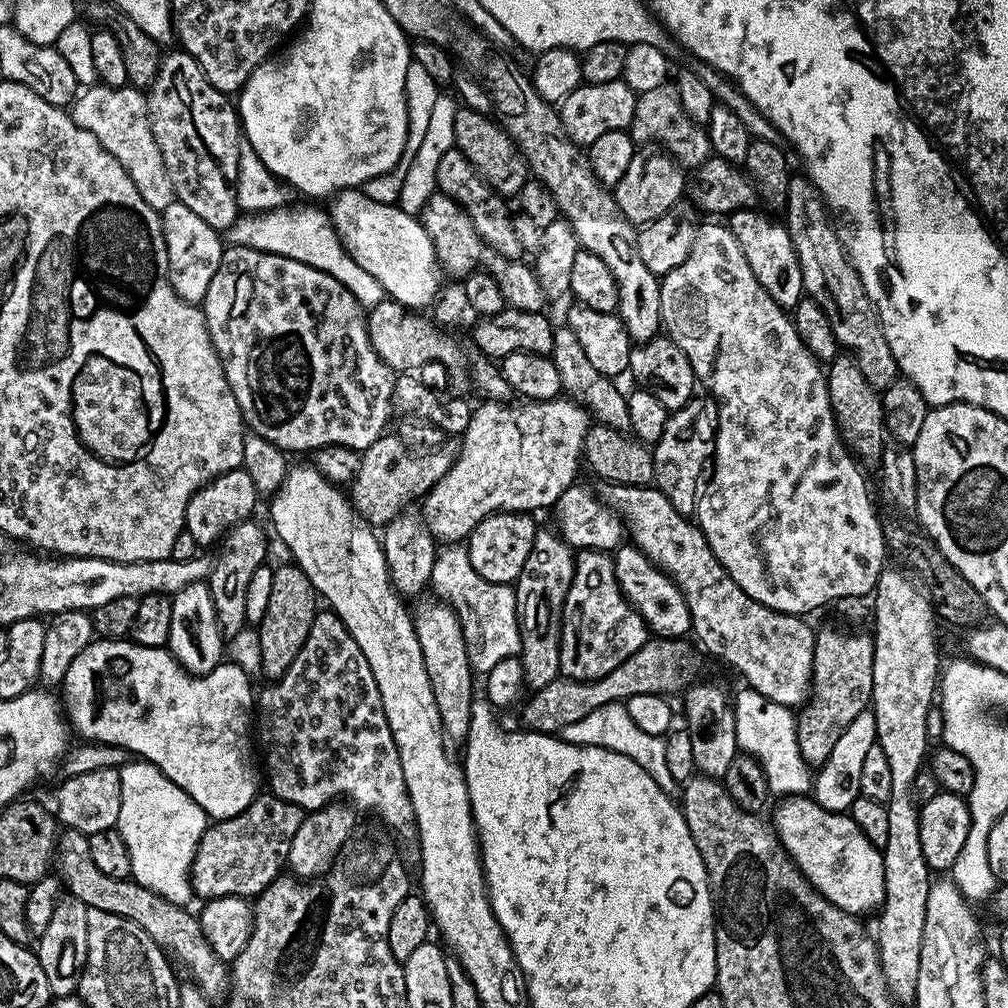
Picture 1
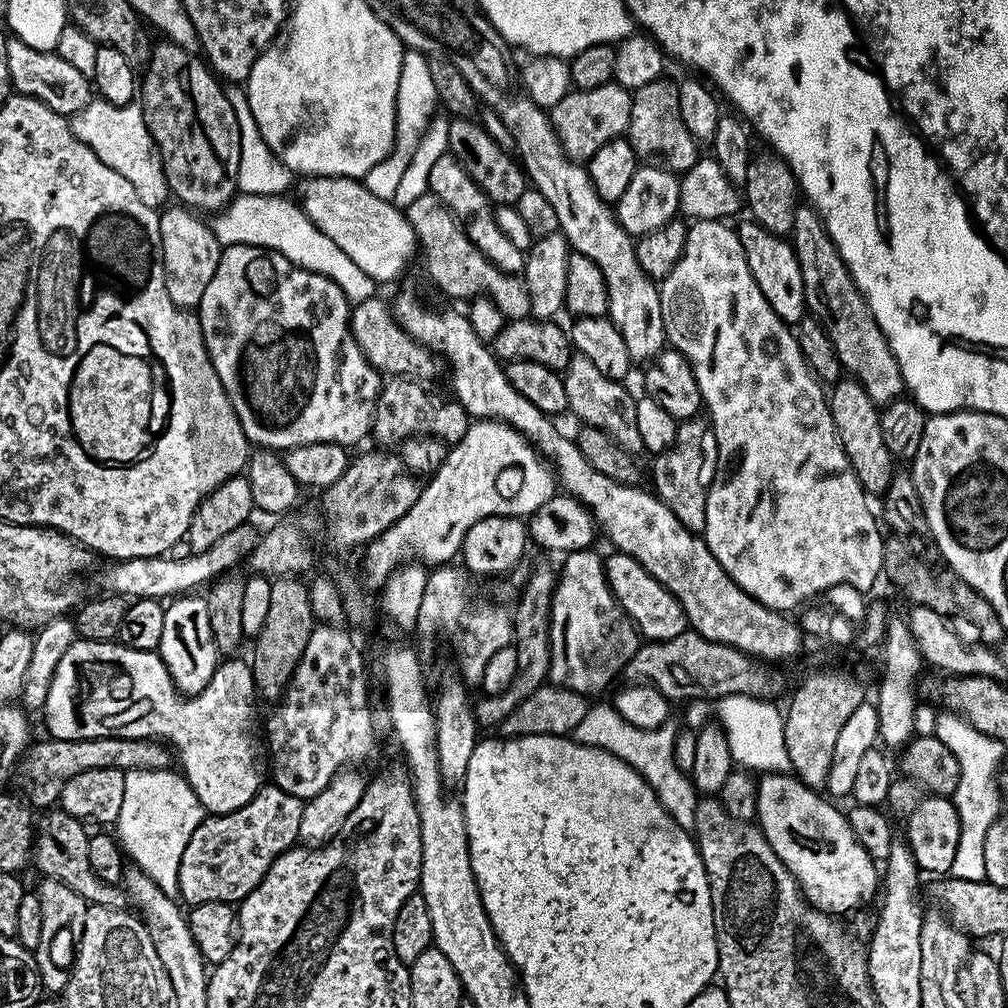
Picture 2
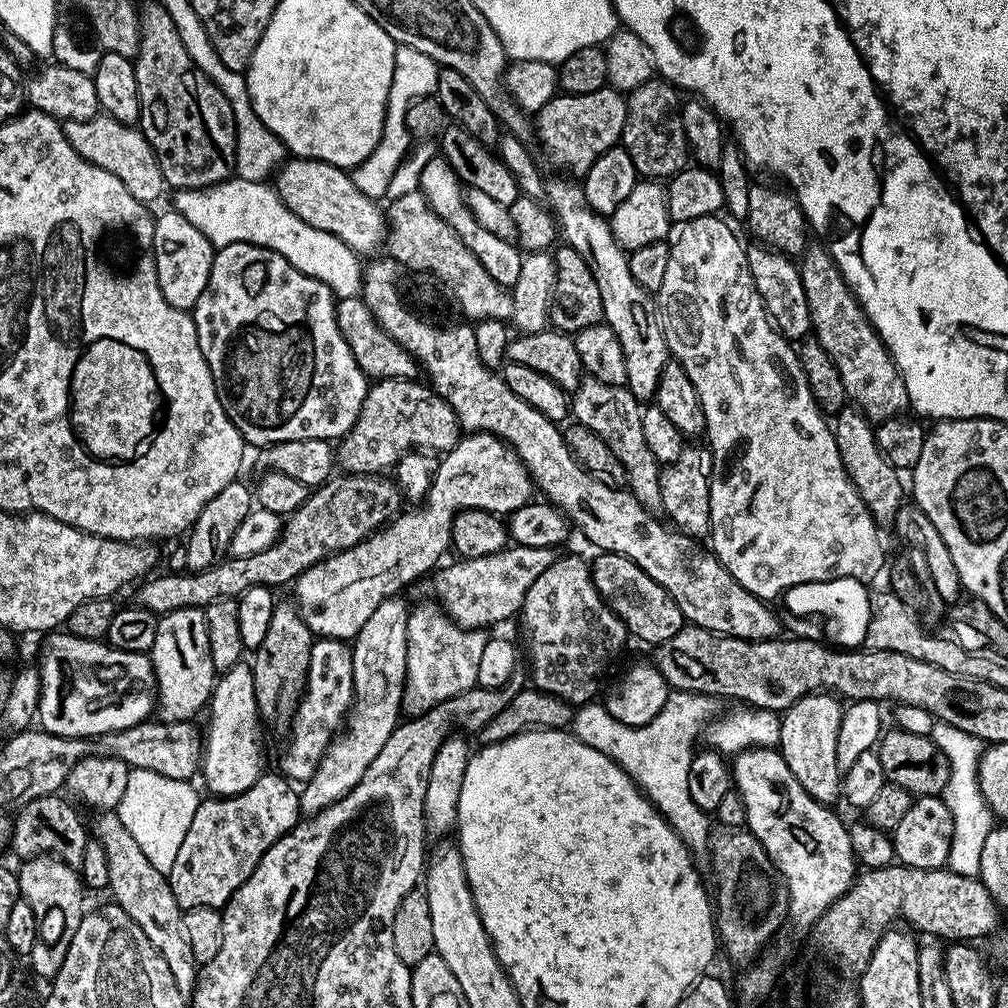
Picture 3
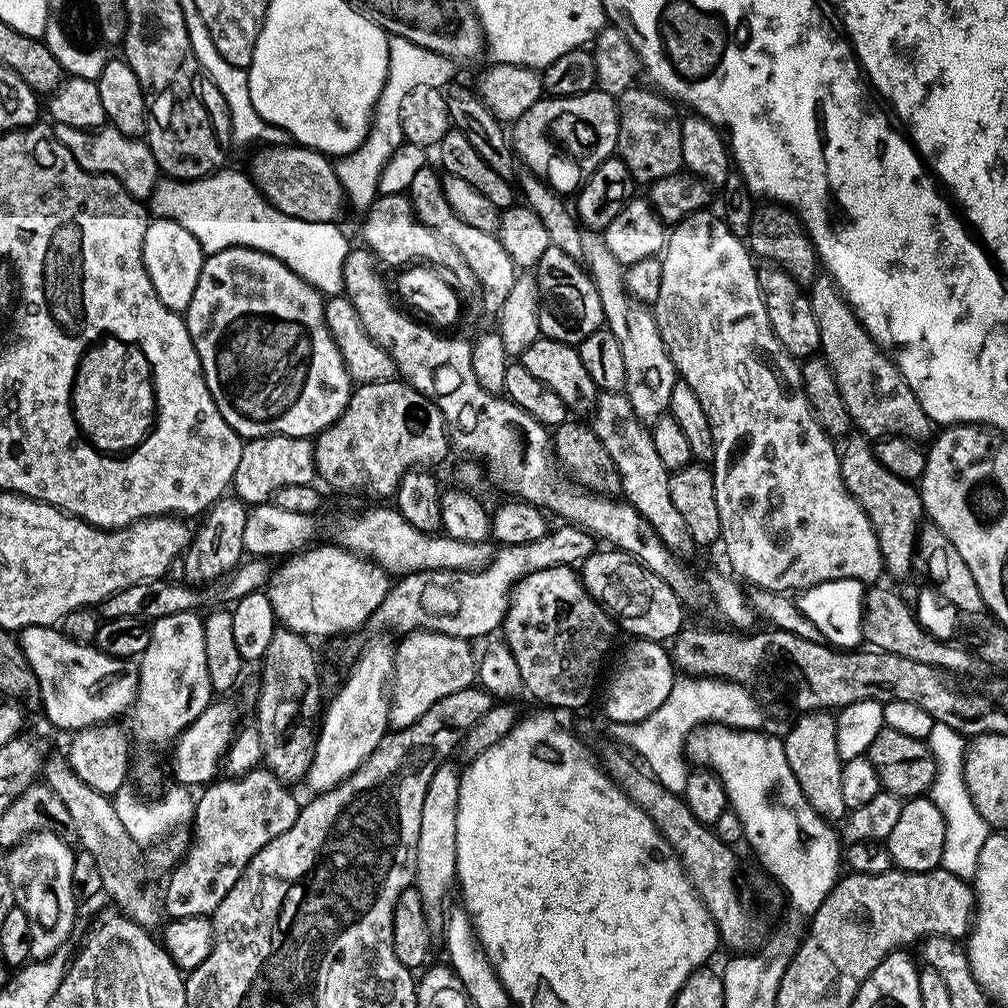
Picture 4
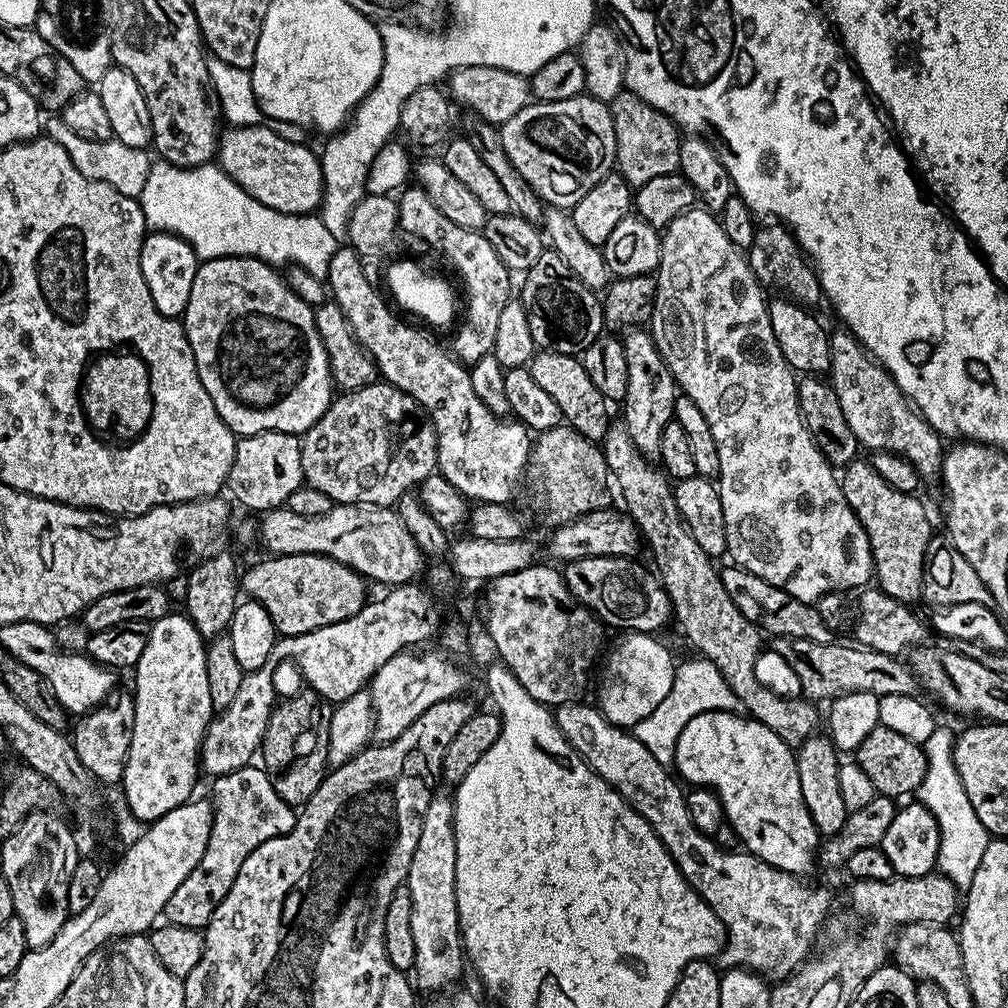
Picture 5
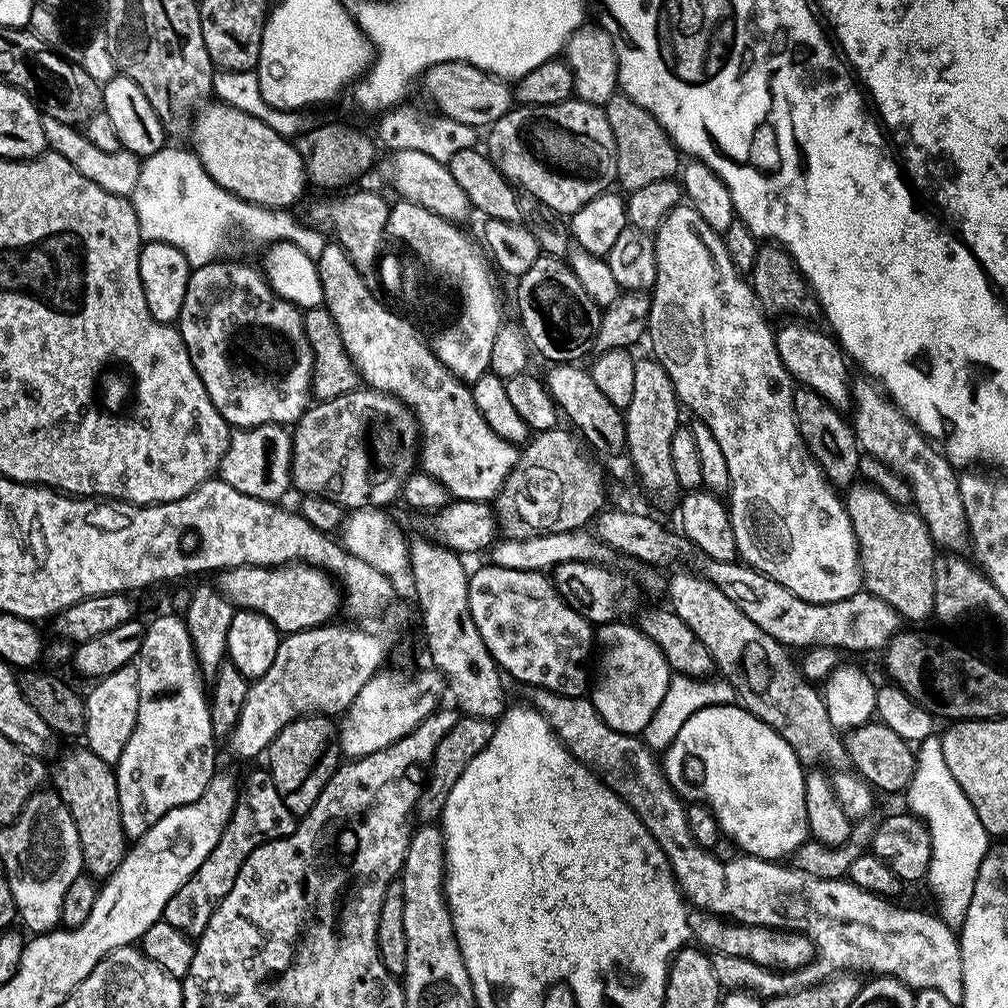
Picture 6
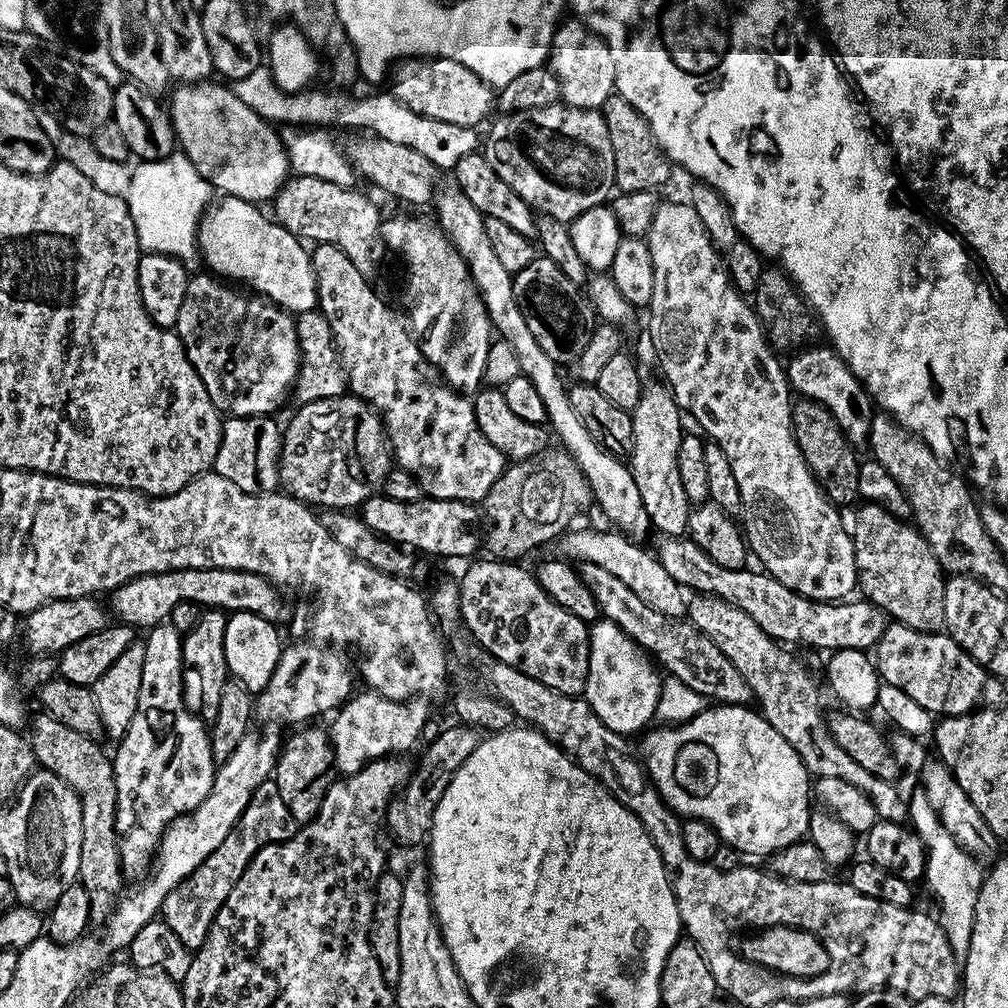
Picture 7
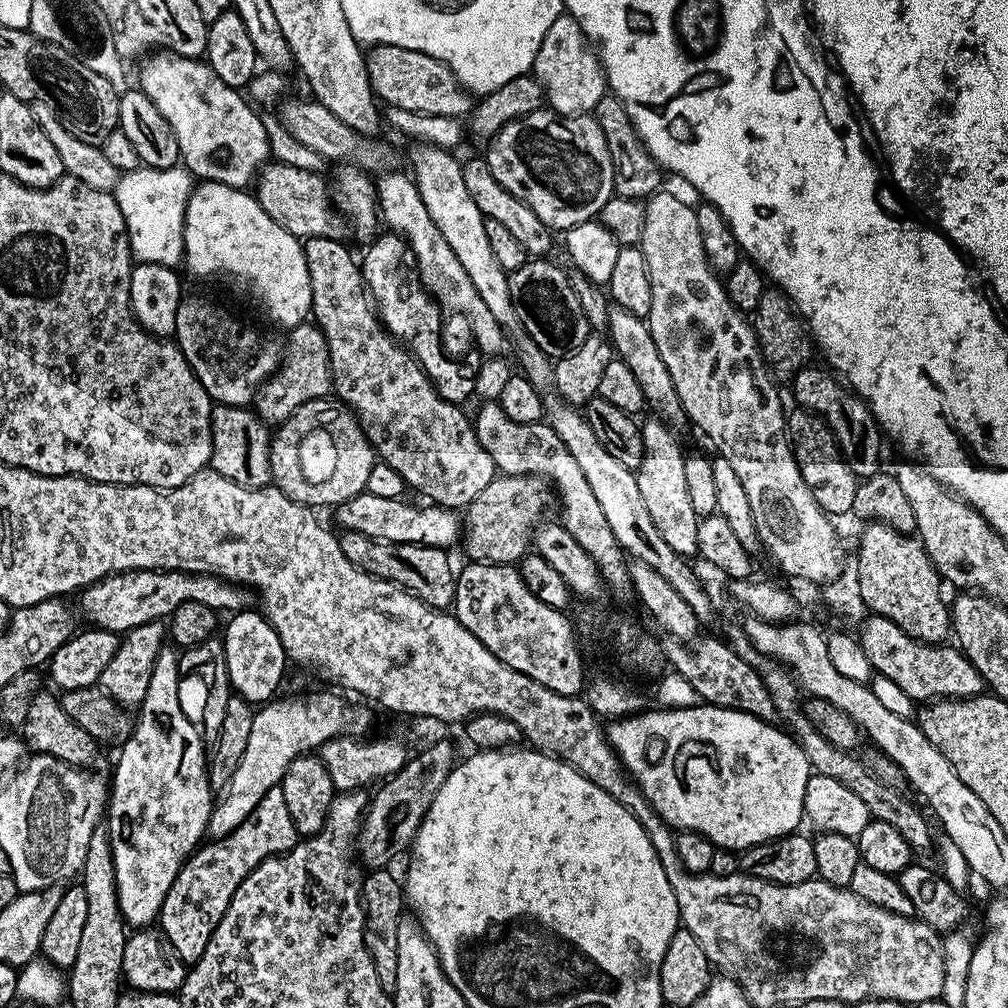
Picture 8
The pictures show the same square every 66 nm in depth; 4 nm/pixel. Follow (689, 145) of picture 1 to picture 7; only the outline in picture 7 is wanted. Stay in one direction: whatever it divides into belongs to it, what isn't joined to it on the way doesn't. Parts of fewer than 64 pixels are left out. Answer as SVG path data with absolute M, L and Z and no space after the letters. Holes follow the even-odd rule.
M619 94L606 98L602 111L606 130L610 130L610 146L614 150L615 187L624 194L638 190L660 190L671 178L674 165L658 146L646 118L642 118L642 114L638 114L638 110L634 110L634 106L630 106L630 102Z

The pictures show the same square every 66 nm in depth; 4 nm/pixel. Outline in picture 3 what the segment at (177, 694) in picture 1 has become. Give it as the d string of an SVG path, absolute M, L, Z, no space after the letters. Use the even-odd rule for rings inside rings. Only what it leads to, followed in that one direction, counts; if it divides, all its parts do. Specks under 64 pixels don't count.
M56 630L47 637L48 649L44 652L44 657L38 661L40 670L40 711L38 713L38 724L41 729L55 736L65 736L67 740L83 740L94 736L101 736L107 732L114 730L126 730L135 724L143 724L149 719L148 716L153 715L154 709L158 704L156 694L156 675L152 669L151 659L142 652L127 652L126 650L118 650L111 648L107 642L99 640L83 640L82 637L72 636L67 630ZM251 663L235 664L217 679L207 712L208 733L205 731L202 736L202 777L213 797L237 796L242 790L250 790L250 786L254 786L254 782L266 772L264 744L260 741L262 721L254 698Z

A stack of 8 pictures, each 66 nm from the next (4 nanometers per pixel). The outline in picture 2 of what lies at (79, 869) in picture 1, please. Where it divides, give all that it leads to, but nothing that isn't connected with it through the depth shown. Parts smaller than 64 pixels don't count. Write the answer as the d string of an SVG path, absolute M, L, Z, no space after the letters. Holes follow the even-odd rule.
M48 810L43 813L44 816L39 817L36 824L36 834L32 846L32 860L34 868L36 868L45 877L52 880L60 880L66 886L70 886L70 890L74 890L74 894L78 894L83 900L87 900L89 905L97 904L98 906L106 906L107 908L118 908L121 910L129 907L130 901L128 895L120 884L107 884L98 878L98 874L94 874L94 870L90 870L90 857L86 850L89 829L81 821L75 820L70 814L66 814L62 810Z

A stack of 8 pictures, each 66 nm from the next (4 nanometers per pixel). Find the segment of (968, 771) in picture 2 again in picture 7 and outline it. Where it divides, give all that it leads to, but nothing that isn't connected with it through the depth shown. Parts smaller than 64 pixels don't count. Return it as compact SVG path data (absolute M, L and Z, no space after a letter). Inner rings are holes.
M916 790L908 800L908 817L911 827L916 829L928 854L928 864L924 868L924 876L928 886L936 895L938 919L946 938L950 942L950 950L954 950L957 962L963 962L970 950L970 934L974 930L974 906L978 906L978 890L982 886L985 873L980 872L977 857L972 856L942 826L940 815L930 806L926 794Z

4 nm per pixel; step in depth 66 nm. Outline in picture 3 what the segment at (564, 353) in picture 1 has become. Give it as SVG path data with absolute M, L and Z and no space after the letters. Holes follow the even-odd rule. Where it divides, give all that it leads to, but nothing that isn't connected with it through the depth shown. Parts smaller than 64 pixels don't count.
M585 375L580 385L570 396L570 412L575 423L586 426L606 442L610 454L624 467L624 478L628 491L650 510L660 508L662 486L660 469L662 465L654 458L646 438L642 438L642 404L627 387L610 386L598 382L598 378Z

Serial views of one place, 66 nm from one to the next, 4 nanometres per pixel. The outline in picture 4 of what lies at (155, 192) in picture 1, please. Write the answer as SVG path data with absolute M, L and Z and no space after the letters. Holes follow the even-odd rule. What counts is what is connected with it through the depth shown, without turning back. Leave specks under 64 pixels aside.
M56 124L54 134L58 138L58 142L62 142L62 146L66 146L66 150L70 150L70 154L74 154L74 162L78 162L78 166L82 166L82 170L96 172L100 176L113 176L135 200L147 201L161 179L162 173L159 166L156 165L154 154L148 149L147 143L143 139L122 134L111 126L105 126L99 130L89 130Z

